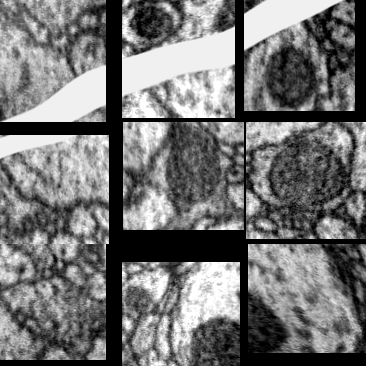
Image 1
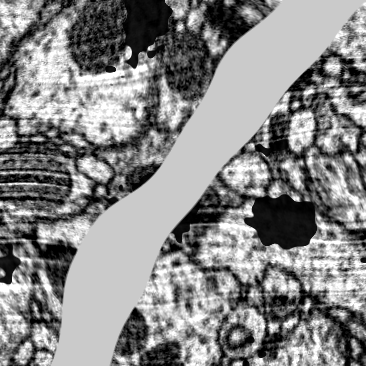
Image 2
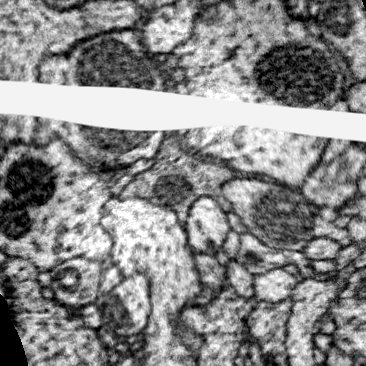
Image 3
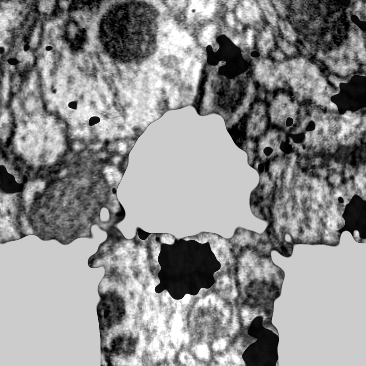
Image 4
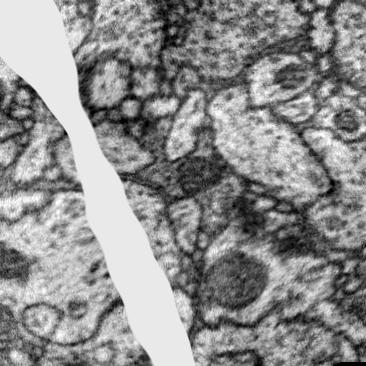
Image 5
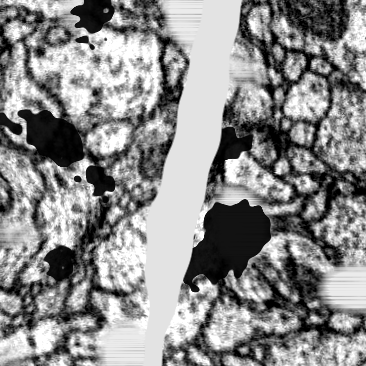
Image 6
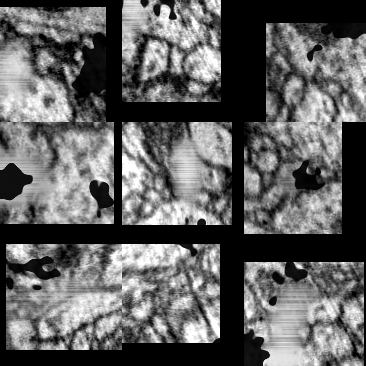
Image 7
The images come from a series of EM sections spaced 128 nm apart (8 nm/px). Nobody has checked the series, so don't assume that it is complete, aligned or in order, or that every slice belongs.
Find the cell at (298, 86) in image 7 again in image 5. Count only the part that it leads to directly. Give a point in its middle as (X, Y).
(18, 112)

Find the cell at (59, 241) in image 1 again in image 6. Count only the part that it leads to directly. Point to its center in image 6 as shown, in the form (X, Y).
(307, 101)

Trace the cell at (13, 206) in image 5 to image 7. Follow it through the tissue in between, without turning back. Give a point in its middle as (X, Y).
(154, 64)

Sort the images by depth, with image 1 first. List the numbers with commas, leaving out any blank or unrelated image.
1, 2, 3, 4, 5, 6, 7

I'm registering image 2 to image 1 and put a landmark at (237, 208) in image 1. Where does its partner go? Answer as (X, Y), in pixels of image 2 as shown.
(102, 153)

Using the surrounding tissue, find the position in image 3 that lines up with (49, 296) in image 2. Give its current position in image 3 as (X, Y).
(0, 153)

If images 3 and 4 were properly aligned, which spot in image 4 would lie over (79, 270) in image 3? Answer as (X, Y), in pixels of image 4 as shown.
(204, 310)

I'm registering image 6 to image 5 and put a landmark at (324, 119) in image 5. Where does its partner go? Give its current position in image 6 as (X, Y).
(233, 305)

